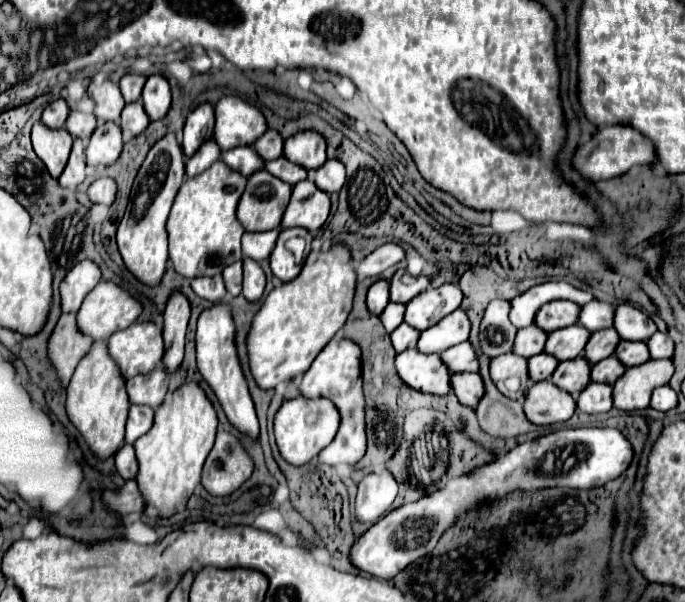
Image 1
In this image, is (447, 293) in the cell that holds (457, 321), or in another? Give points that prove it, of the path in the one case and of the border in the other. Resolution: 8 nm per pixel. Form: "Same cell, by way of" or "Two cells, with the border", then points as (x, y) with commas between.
Two cells, with the border (420, 331), (435, 326), (442, 318), (459, 309)

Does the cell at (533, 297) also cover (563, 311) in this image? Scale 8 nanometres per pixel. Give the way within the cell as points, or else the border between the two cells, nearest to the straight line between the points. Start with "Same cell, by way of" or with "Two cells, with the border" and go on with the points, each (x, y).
Two cells, with the border (533, 325), (538, 310), (546, 302), (569, 300), (579, 304), (580, 307)

